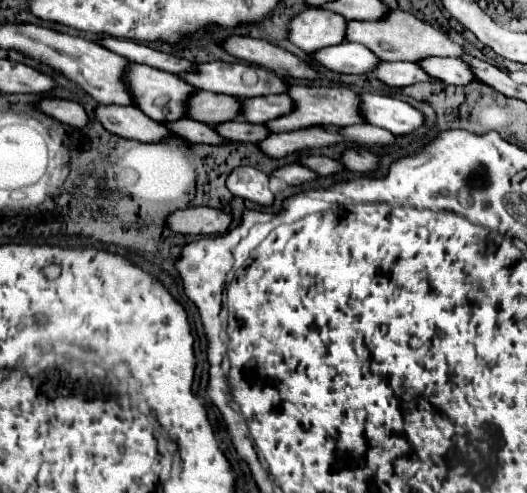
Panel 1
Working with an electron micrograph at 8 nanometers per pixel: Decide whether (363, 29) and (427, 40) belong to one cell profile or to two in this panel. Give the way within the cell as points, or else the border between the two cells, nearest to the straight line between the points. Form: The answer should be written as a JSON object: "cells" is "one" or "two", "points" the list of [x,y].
{"cells":"one","points":[[395,37]]}

